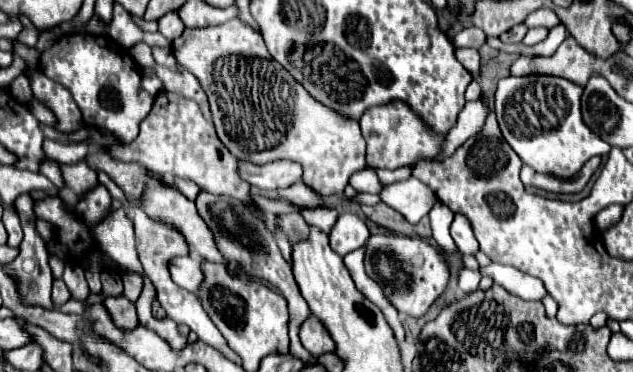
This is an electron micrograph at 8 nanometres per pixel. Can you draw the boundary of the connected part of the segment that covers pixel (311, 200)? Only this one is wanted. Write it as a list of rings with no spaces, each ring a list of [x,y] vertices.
[[[294,183],[292,187],[288,189],[280,189],[278,191],[280,197],[284,197],[286,201],[290,201],[292,205],[298,205],[298,207],[306,207],[306,209],[318,209],[318,207],[326,207],[326,201],[320,193],[312,191],[306,183]]]

